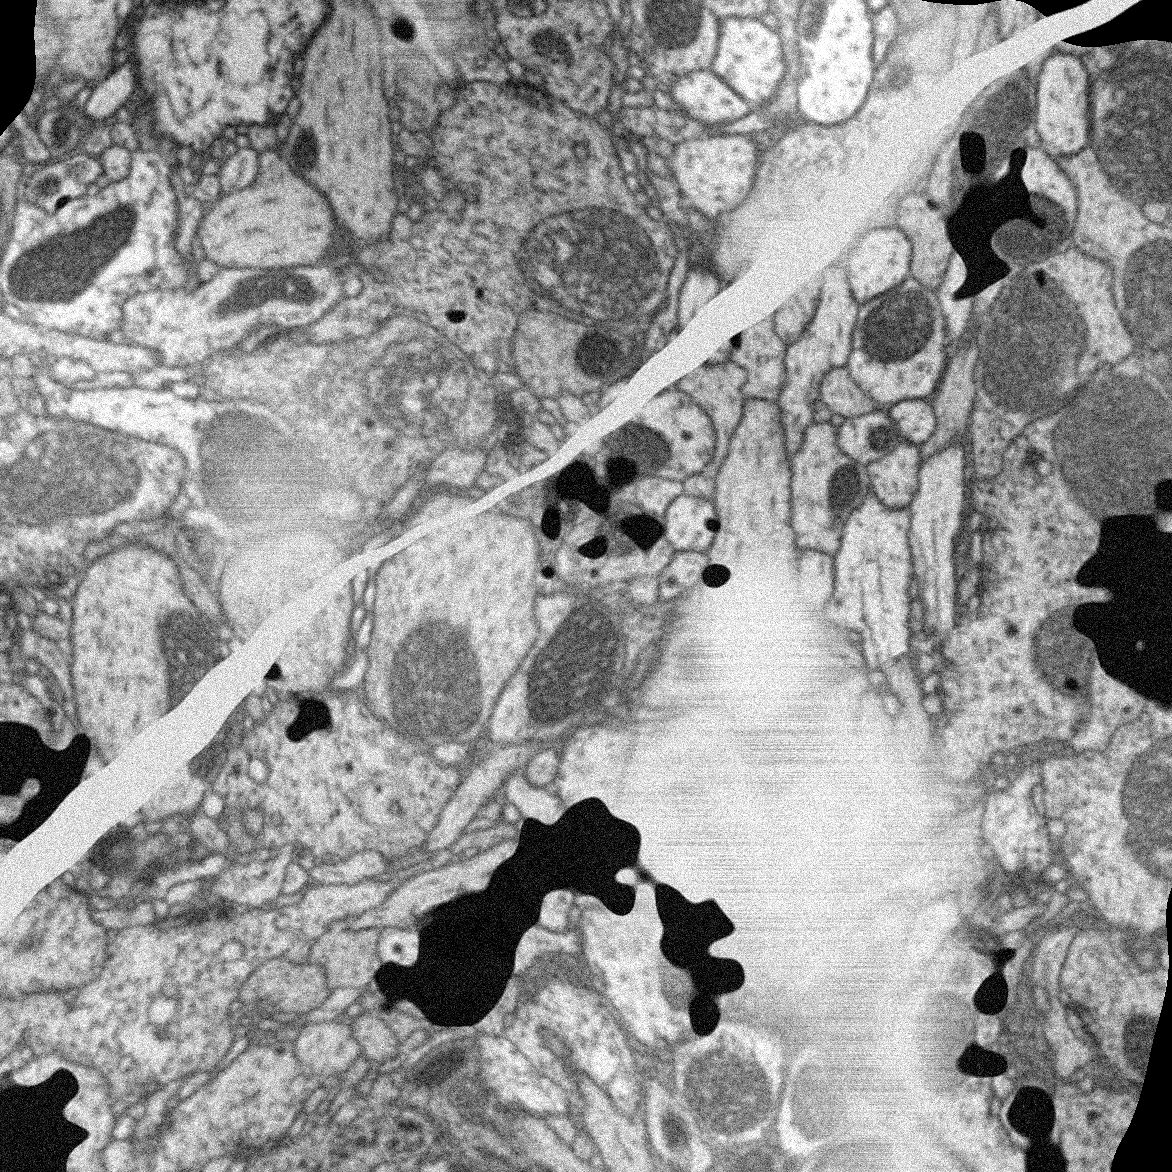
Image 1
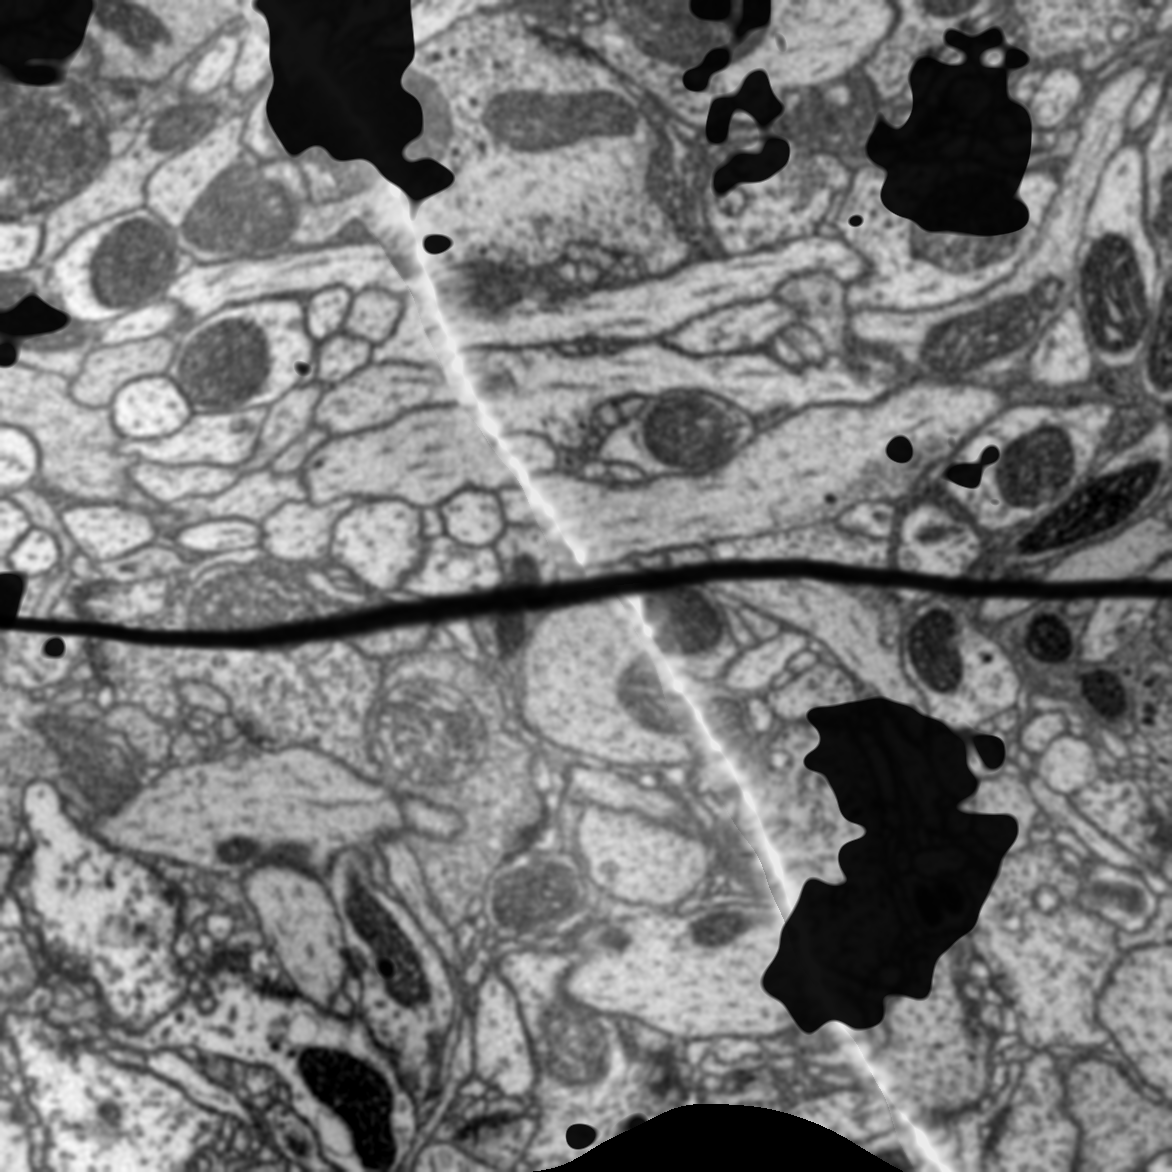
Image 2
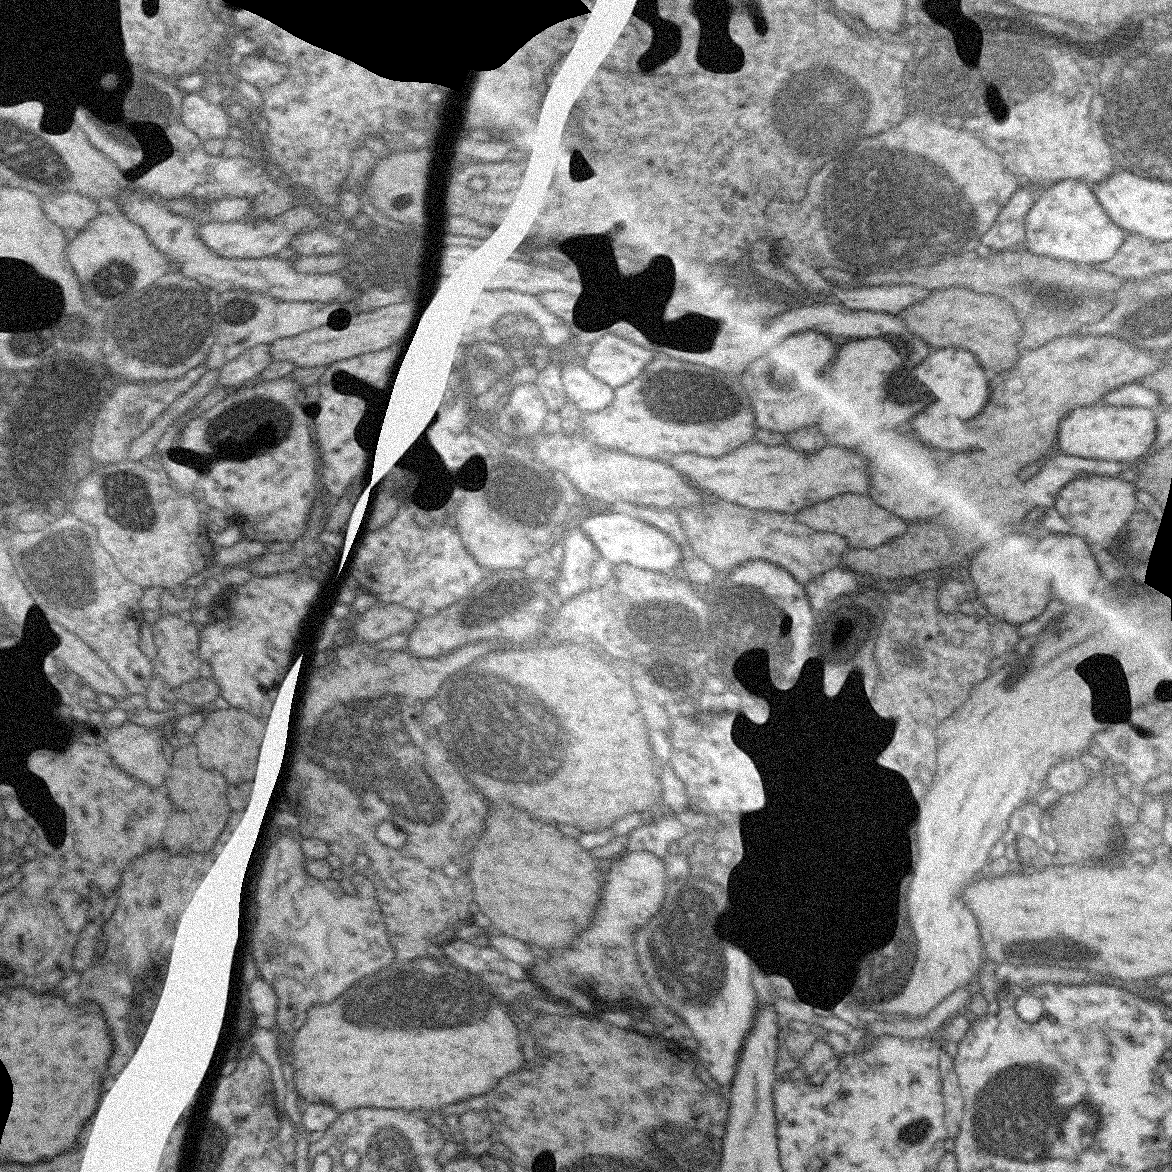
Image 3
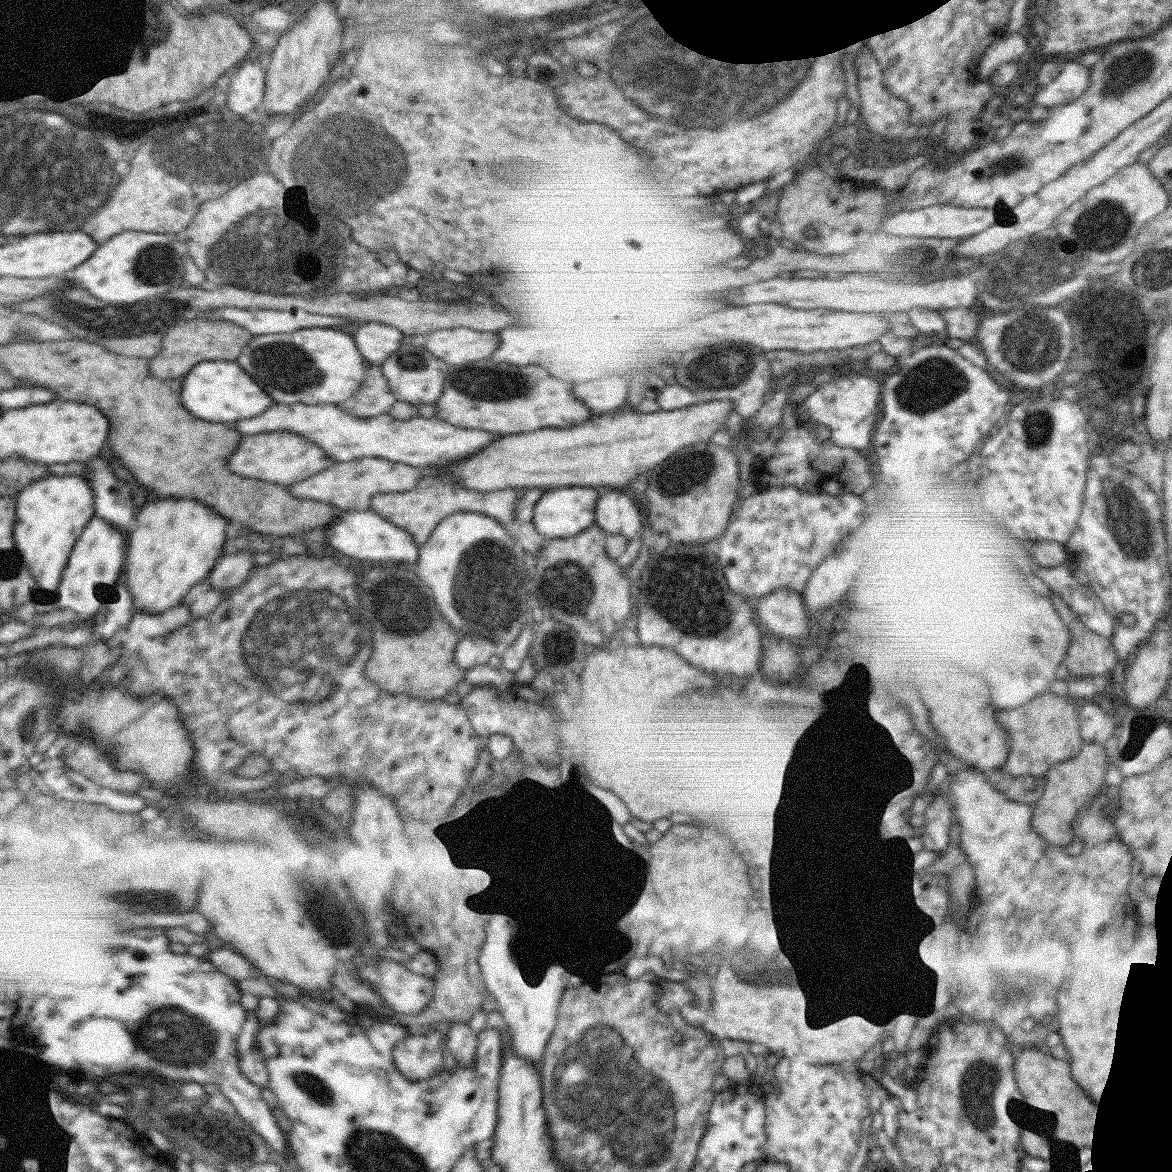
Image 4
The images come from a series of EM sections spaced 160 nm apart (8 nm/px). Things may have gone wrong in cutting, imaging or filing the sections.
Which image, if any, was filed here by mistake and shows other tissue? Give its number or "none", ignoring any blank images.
none

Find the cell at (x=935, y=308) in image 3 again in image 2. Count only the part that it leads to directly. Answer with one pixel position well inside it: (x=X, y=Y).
(x=108, y=369)

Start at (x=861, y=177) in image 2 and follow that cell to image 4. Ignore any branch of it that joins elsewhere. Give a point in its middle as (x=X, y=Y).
(x=1006, y=171)

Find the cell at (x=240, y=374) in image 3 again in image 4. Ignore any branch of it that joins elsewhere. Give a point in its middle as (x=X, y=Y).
(x=926, y=320)

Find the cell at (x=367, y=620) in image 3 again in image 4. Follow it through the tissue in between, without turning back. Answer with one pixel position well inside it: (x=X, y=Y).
(x=787, y=616)

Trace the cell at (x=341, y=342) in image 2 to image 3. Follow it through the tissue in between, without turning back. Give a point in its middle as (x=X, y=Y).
(x=784, y=397)

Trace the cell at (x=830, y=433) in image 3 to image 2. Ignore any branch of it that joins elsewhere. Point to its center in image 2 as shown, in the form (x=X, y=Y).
(x=288, y=417)

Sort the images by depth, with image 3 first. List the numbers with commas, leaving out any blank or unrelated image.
3, 4, 1, 2

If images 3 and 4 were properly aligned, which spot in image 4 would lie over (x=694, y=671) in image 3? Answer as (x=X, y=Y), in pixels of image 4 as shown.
(x=545, y=636)

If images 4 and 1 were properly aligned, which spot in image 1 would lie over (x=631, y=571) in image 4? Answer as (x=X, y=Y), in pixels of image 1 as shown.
(x=610, y=603)

